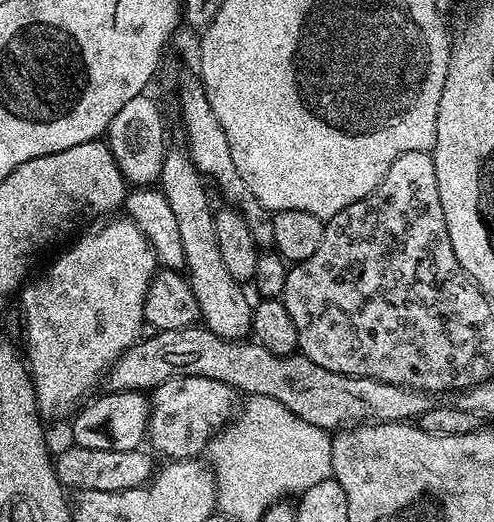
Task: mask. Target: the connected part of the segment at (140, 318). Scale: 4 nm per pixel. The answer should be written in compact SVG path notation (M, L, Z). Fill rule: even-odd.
M116 216L93 226L96 227L86 231L65 254L58 255L49 264L45 274L25 281L18 294L20 310L24 313L28 371L31 372L32 383L36 386L36 403L40 409L40 417L45 420L71 419L77 407L93 393L91 390L99 382L101 385L112 365L131 346L136 345L142 334L140 329L145 329L146 326L144 301L158 269L152 245L127 216Z

